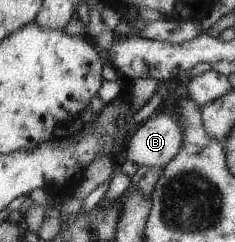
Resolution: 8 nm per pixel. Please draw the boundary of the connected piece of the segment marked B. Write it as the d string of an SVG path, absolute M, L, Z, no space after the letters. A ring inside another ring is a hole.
M158 113L139 123L127 138L126 158L139 167L163 169L178 154L183 132L178 121Z

